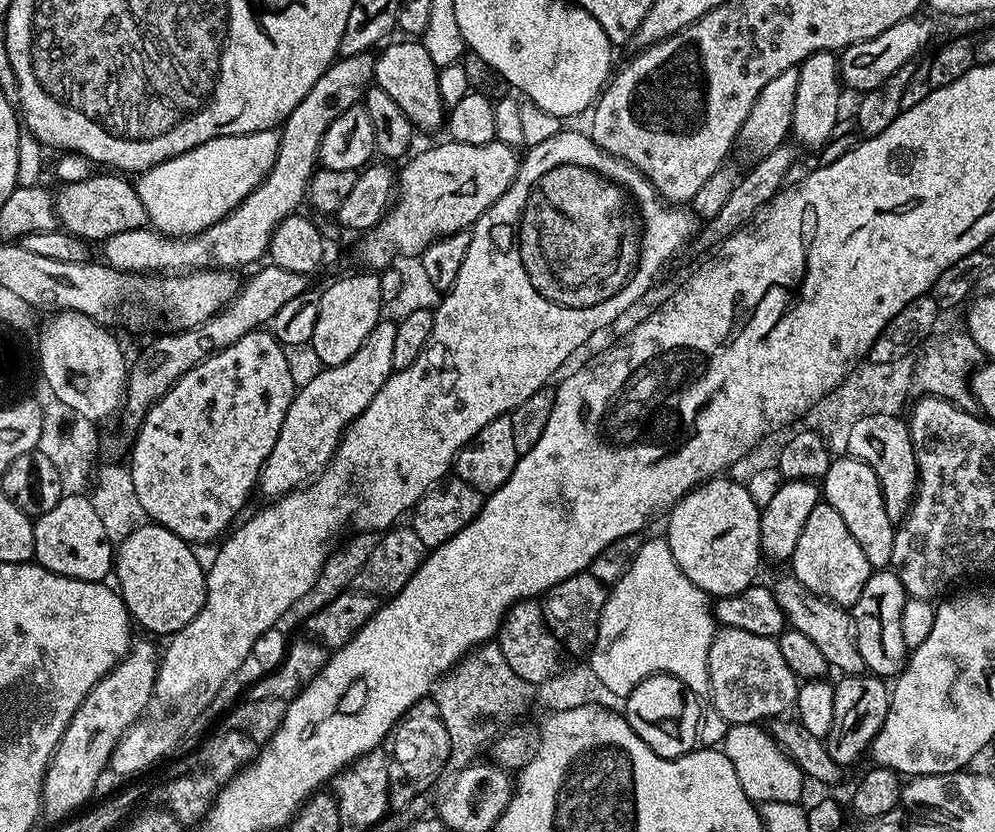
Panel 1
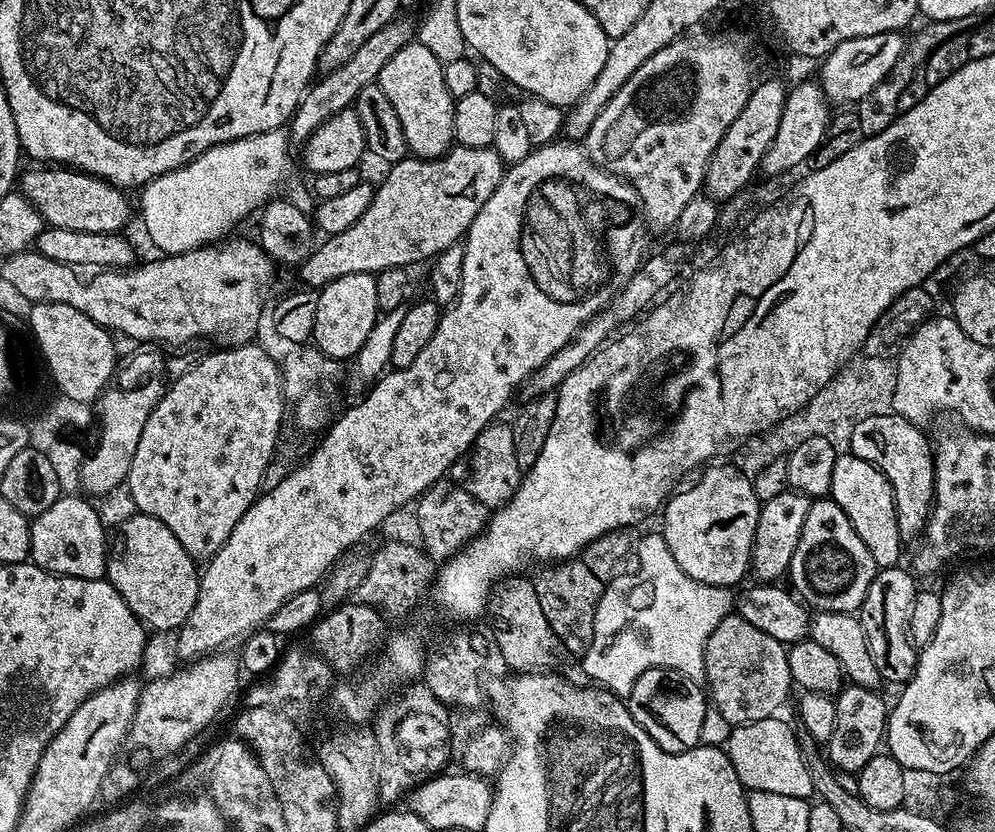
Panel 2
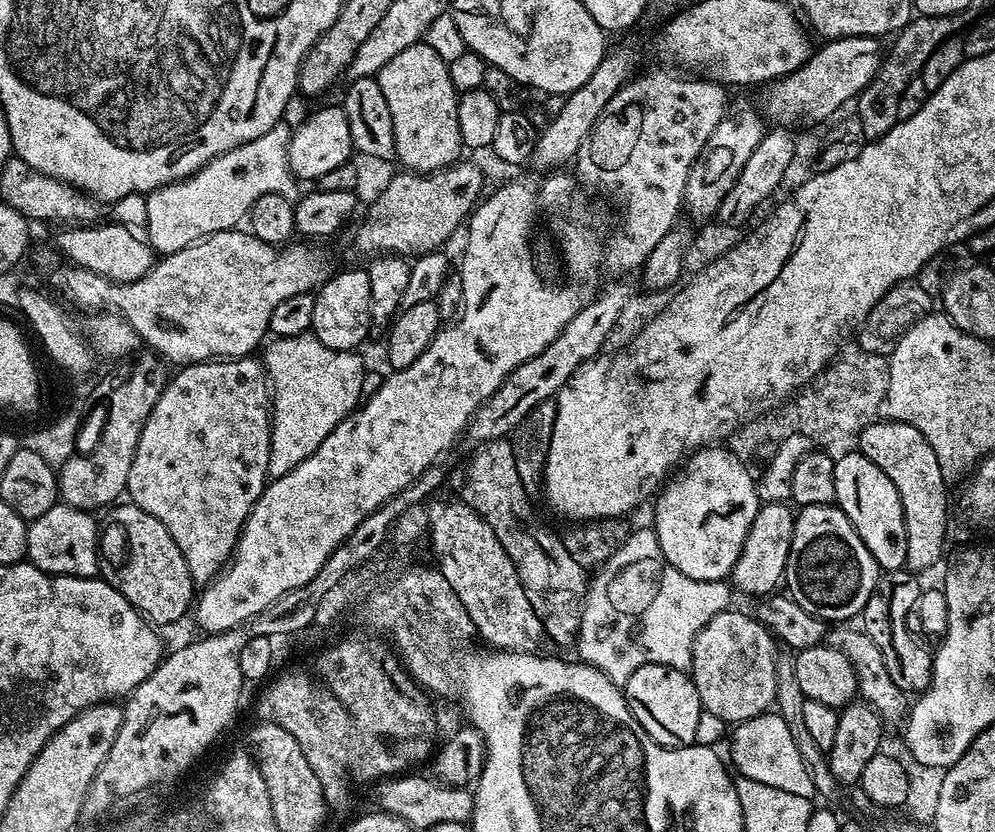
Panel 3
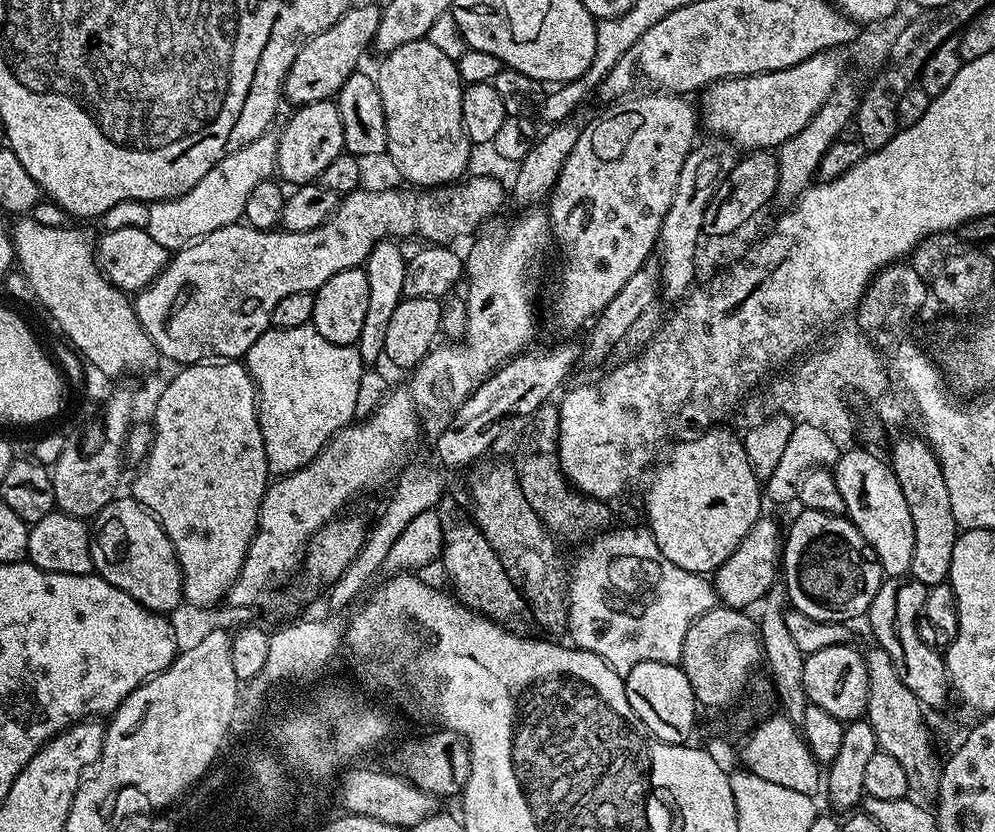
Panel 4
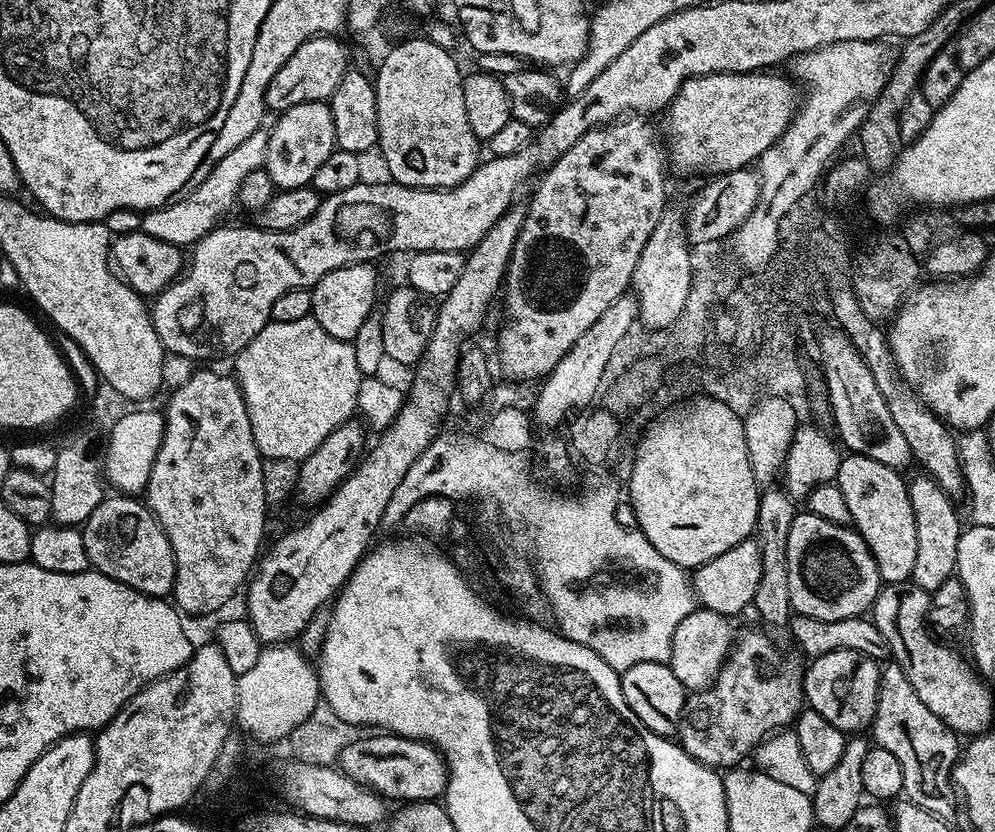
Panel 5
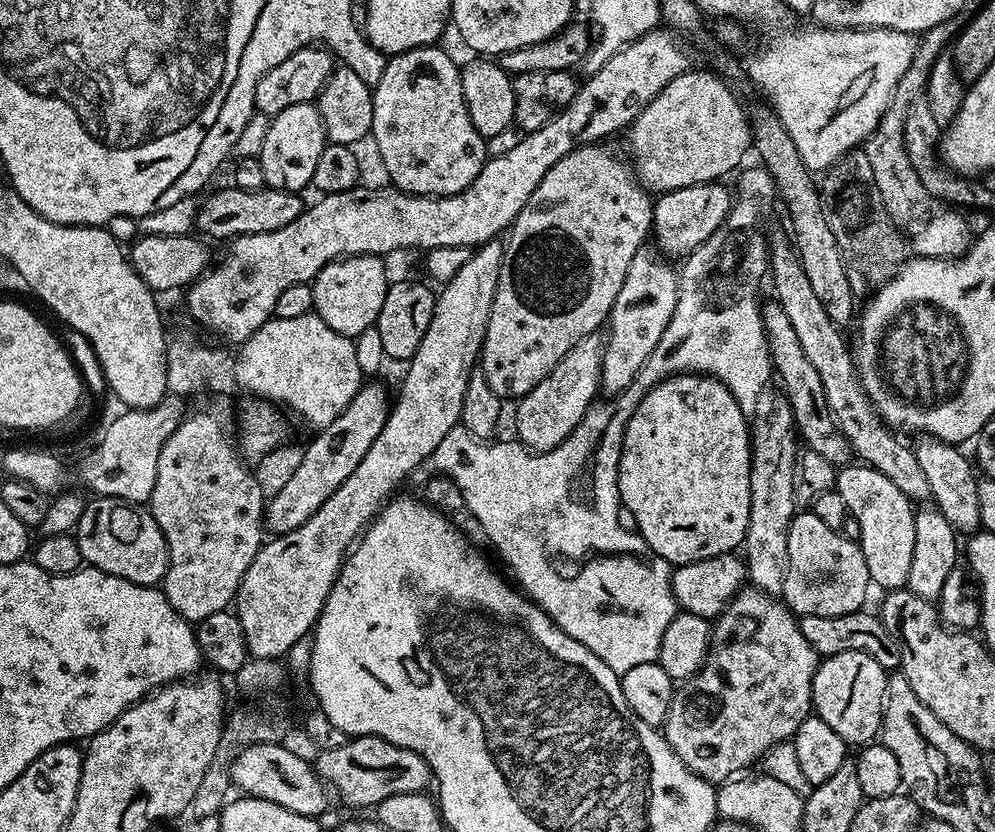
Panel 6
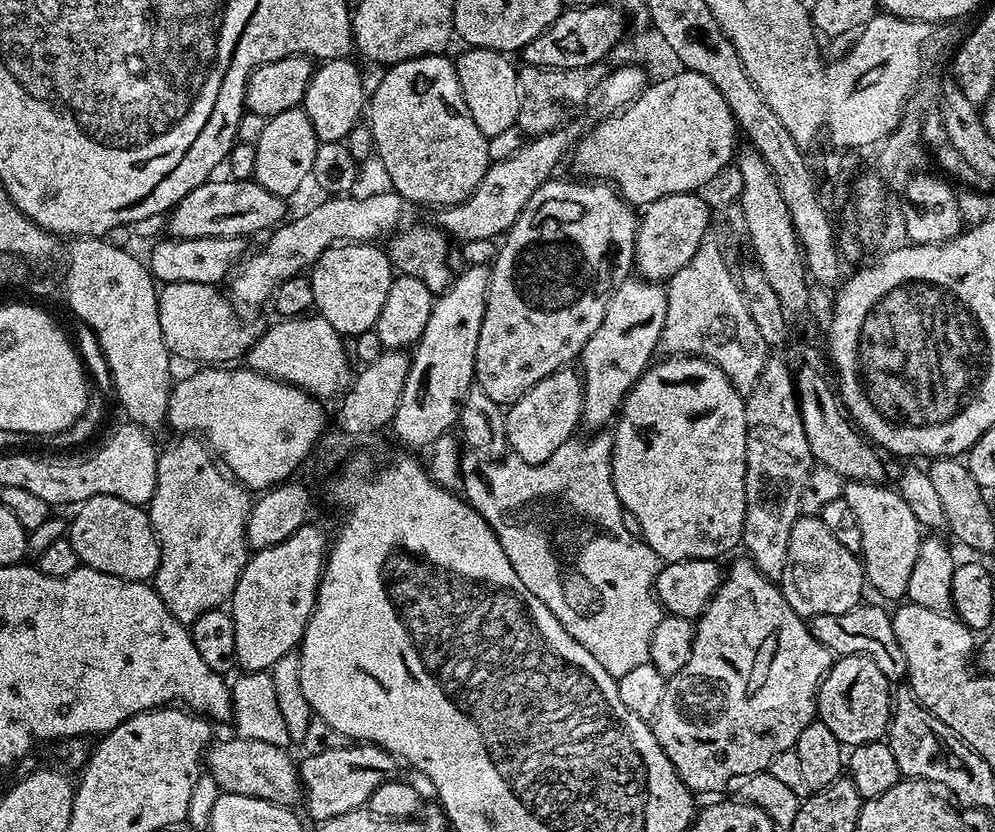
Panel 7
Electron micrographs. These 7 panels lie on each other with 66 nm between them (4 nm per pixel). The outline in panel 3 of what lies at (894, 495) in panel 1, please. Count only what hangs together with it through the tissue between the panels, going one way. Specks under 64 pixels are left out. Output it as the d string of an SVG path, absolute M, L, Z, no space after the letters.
M877 418L866 425L860 434L858 449L870 458L894 482L894 487L902 498L902 514L906 518L906 558L907 567L913 573L921 574L932 568L944 552L944 535L948 532L948 488L938 457L926 438L906 422Z

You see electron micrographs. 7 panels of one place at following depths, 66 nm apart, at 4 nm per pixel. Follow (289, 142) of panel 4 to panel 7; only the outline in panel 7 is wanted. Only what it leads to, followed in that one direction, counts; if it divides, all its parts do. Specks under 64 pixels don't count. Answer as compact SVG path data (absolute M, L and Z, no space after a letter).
M303 107L291 108L282 114L271 117L265 123L262 134L256 139L255 148L257 152L256 173L254 179L266 190L285 198L291 198L296 191L311 177L314 166L315 150L318 145L314 126L310 126L310 118L304 113Z

